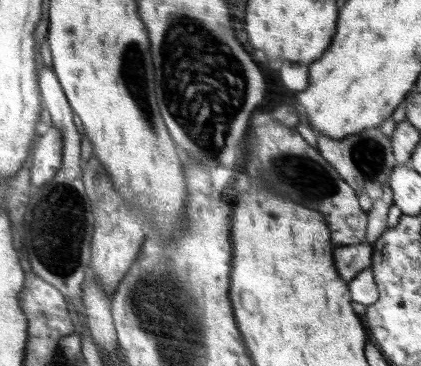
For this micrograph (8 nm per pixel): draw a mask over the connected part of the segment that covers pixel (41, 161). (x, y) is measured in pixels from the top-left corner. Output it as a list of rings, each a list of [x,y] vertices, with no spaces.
[[[54,124],[40,135],[33,149],[33,164],[30,169],[30,184],[41,188],[49,182],[62,163],[62,134]]]

